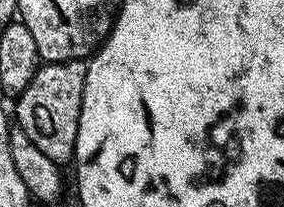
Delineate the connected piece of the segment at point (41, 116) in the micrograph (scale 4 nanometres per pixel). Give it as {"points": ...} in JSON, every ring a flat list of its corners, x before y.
{"points":[[85,60,51,61,43,64,28,83,23,93,17,94,18,113,16,109,16,125,48,155,48,159,59,163,70,163,74,160,76,135,82,110,82,96,86,82]]}

